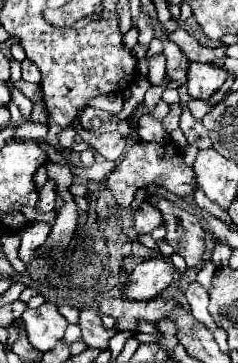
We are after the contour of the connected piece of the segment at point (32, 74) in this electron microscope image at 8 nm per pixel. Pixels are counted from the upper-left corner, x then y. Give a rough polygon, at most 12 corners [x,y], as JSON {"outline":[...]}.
{"outline":[[29,59],[21,62],[22,79],[39,84],[41,74]]}

